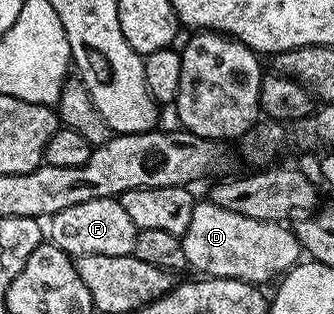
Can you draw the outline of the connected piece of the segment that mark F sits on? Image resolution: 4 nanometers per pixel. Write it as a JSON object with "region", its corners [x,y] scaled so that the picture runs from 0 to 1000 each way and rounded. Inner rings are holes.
{"region":[[[350,631],[290,634],[251,640],[240,653],[204,653],[204,666],[180,666],[180,678],[153,685],[144,697],[147,771],[168,777],[183,799],[204,803],[213,818],[395,812],[413,742],[413,723],[395,717],[383,678],[371,678],[371,653]]]}

